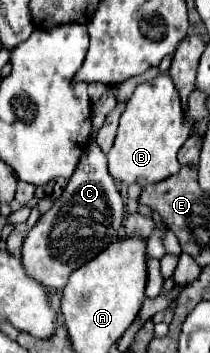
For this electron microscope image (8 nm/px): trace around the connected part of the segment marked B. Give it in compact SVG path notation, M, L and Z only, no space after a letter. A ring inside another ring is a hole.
M152 67L146 73L114 87L114 95L118 101L126 101L132 95L128 99L124 115L120 117L116 141L114 141L112 149L108 151L108 169L116 181L122 181L128 185L130 183L150 185L150 183L168 179L170 175L174 175L180 169L176 153L184 145L188 135L192 133L194 123L192 123L192 119L188 119L184 115L180 95L178 95L172 79L168 75L160 74L158 67ZM157 76L158 79L154 79L152 83L144 83Z

